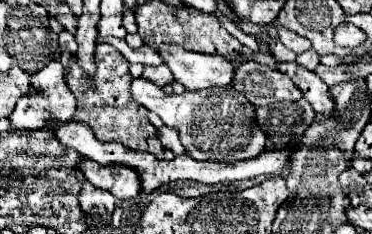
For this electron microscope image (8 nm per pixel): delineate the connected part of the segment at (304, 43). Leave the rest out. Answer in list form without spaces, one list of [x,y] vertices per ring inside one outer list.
[[[277,25],[277,31],[279,31],[279,39],[281,39],[281,43],[283,43],[287,49],[291,49],[293,53],[301,55],[301,53],[305,53],[307,49],[311,49],[309,39],[299,37],[297,33],[289,33],[287,29],[281,29],[279,25]]]

